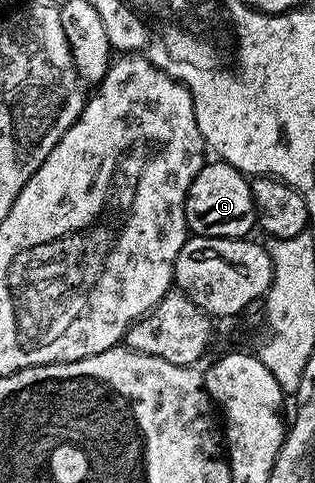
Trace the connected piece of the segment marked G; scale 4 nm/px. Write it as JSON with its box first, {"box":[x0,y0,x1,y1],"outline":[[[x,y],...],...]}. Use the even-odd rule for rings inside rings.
{"box":[184,161,257,239],"outline":[[[208,161],[192,179],[184,202],[188,230],[192,235],[219,239],[243,239],[257,226],[257,211],[249,176],[223,161]]]}

